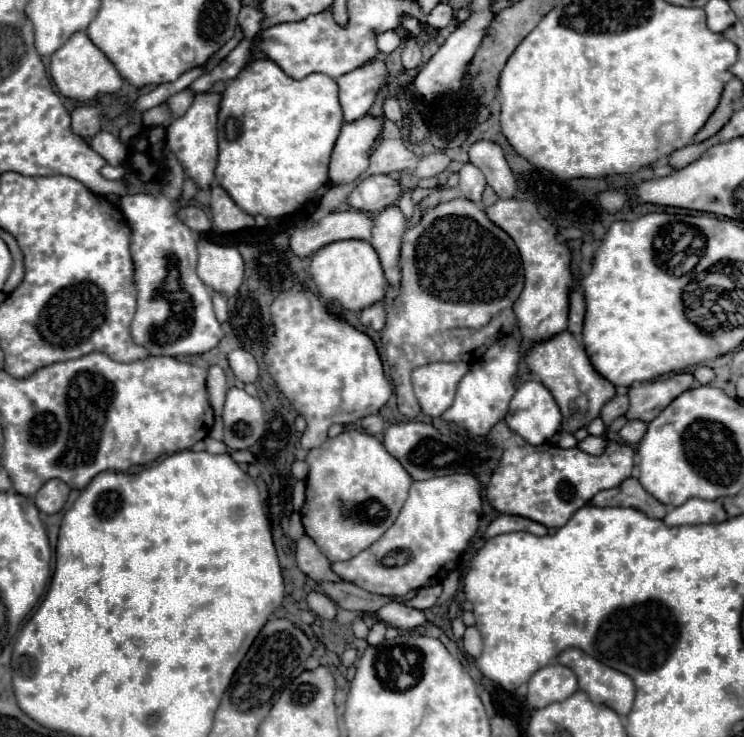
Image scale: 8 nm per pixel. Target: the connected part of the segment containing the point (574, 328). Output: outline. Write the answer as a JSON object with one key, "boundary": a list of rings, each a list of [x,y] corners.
{"boundary":[[[574,289],[570,293],[570,319],[568,319],[568,331],[576,337],[582,335],[584,325],[584,295],[580,289]]]}

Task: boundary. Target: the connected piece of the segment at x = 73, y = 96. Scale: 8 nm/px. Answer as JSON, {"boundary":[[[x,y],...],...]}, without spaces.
{"boundary":[[[82,31],[74,33],[66,41],[66,45],[62,45],[52,55],[52,59],[50,59],[50,75],[52,75],[58,91],[64,97],[68,97],[70,101],[74,101],[76,105],[82,105],[82,103],[88,103],[88,101],[96,101],[98,95],[112,95],[112,93],[120,91],[120,87],[124,83],[120,73],[106,59],[106,55]]]}

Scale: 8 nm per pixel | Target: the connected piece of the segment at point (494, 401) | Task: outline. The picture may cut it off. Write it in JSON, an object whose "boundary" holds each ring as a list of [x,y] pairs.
{"boundary":[[[514,335],[502,337],[462,377],[462,381],[458,383],[458,391],[456,391],[452,407],[446,409],[440,415],[440,419],[458,423],[474,435],[486,435],[498,421],[504,419],[508,411],[508,403],[514,395],[514,375],[518,371],[518,361],[520,361],[520,353],[518,353],[518,343]]]}

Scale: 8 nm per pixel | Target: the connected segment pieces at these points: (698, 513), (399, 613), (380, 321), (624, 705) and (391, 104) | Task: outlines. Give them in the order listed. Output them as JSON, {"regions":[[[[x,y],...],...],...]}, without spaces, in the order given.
{"regions":[[[[690,499],[684,505],[668,511],[664,523],[668,527],[682,527],[682,525],[698,525],[698,523],[722,523],[726,519],[728,513],[718,501]]],[[[390,601],[390,603],[382,605],[374,615],[380,621],[384,621],[386,625],[392,625],[396,629],[406,629],[406,631],[412,631],[412,629],[426,623],[426,617],[424,617],[422,611],[418,611],[414,607],[408,607],[404,603],[396,603],[396,601]]],[[[374,303],[372,307],[366,307],[366,311],[360,313],[360,323],[374,331],[382,331],[382,327],[386,323],[386,313],[382,311],[382,305]]],[[[582,649],[562,651],[558,663],[570,667],[576,673],[580,689],[586,691],[594,703],[604,703],[612,707],[618,715],[630,713],[636,687],[628,675],[596,661]]],[[[386,95],[382,105],[384,105],[384,107],[382,107],[384,115],[386,115],[390,121],[394,121],[398,127],[402,127],[402,125],[404,125],[404,119],[402,119],[402,107],[400,107],[400,101],[398,101],[396,97],[392,97],[392,95]]]]}

